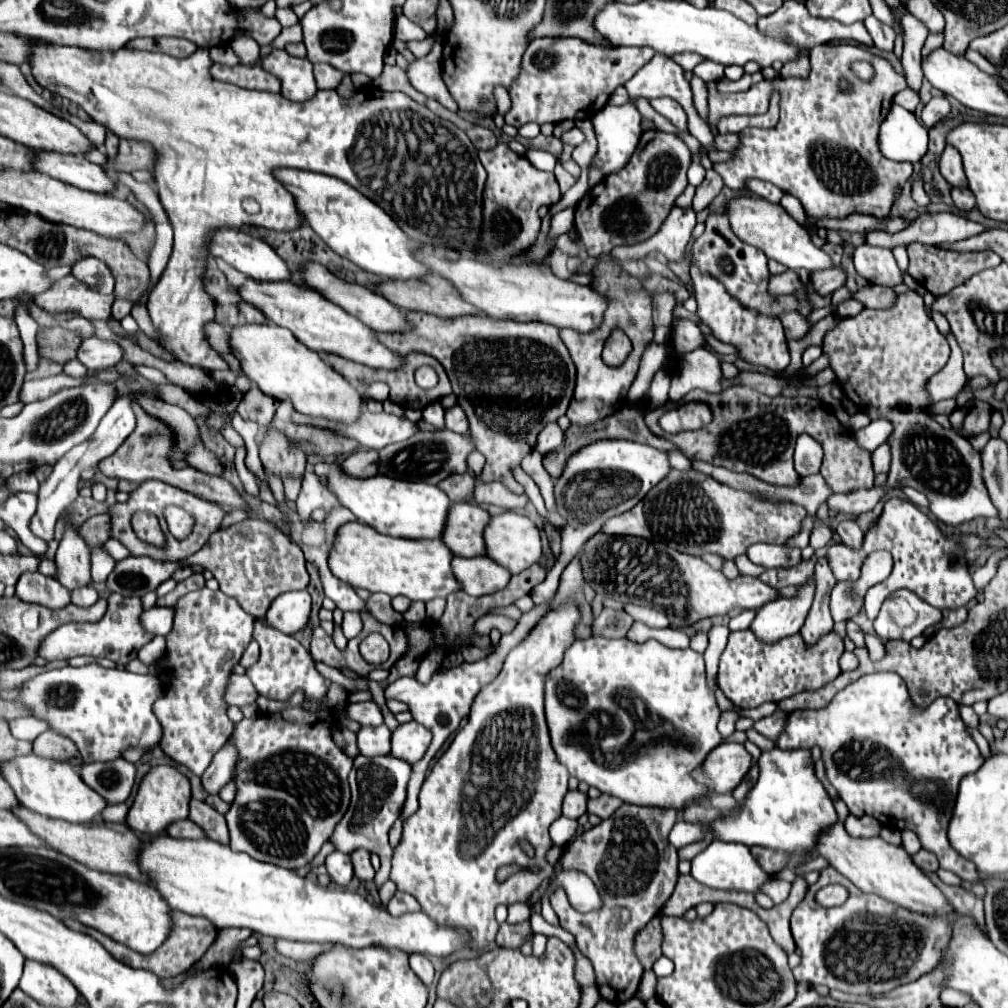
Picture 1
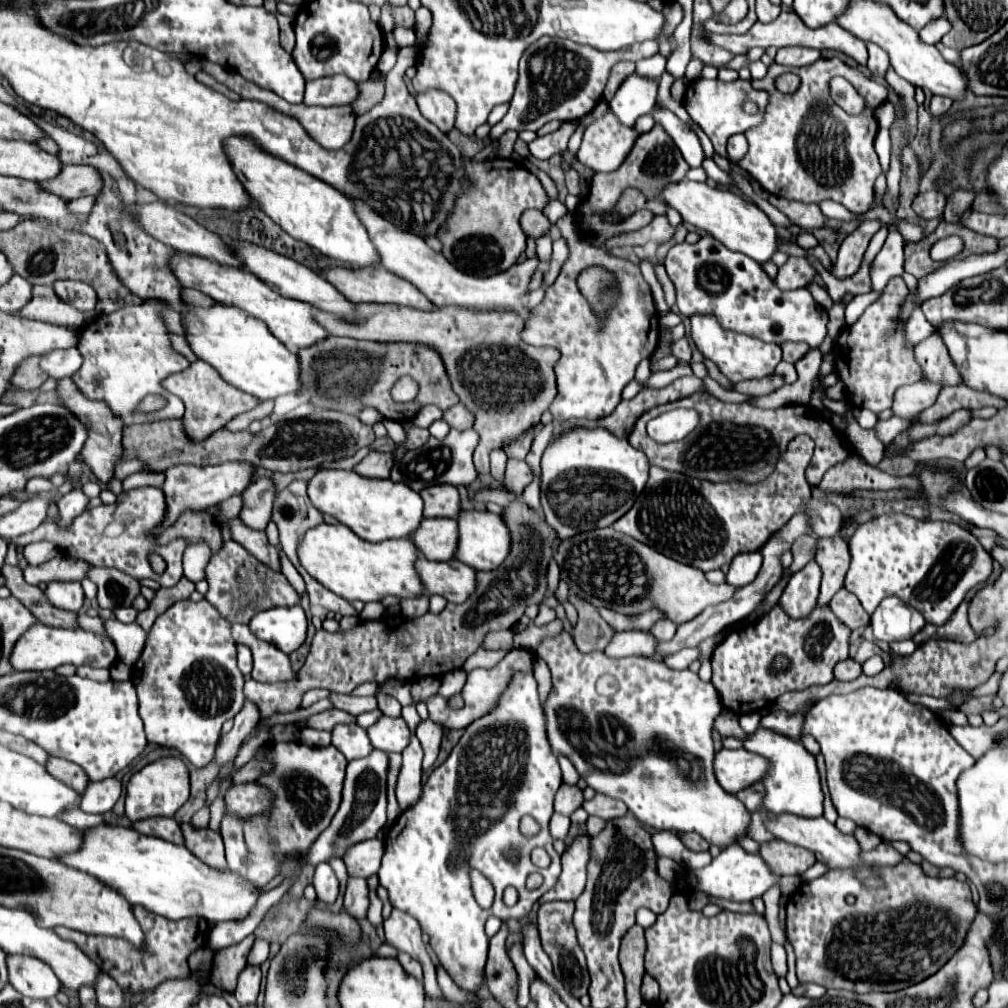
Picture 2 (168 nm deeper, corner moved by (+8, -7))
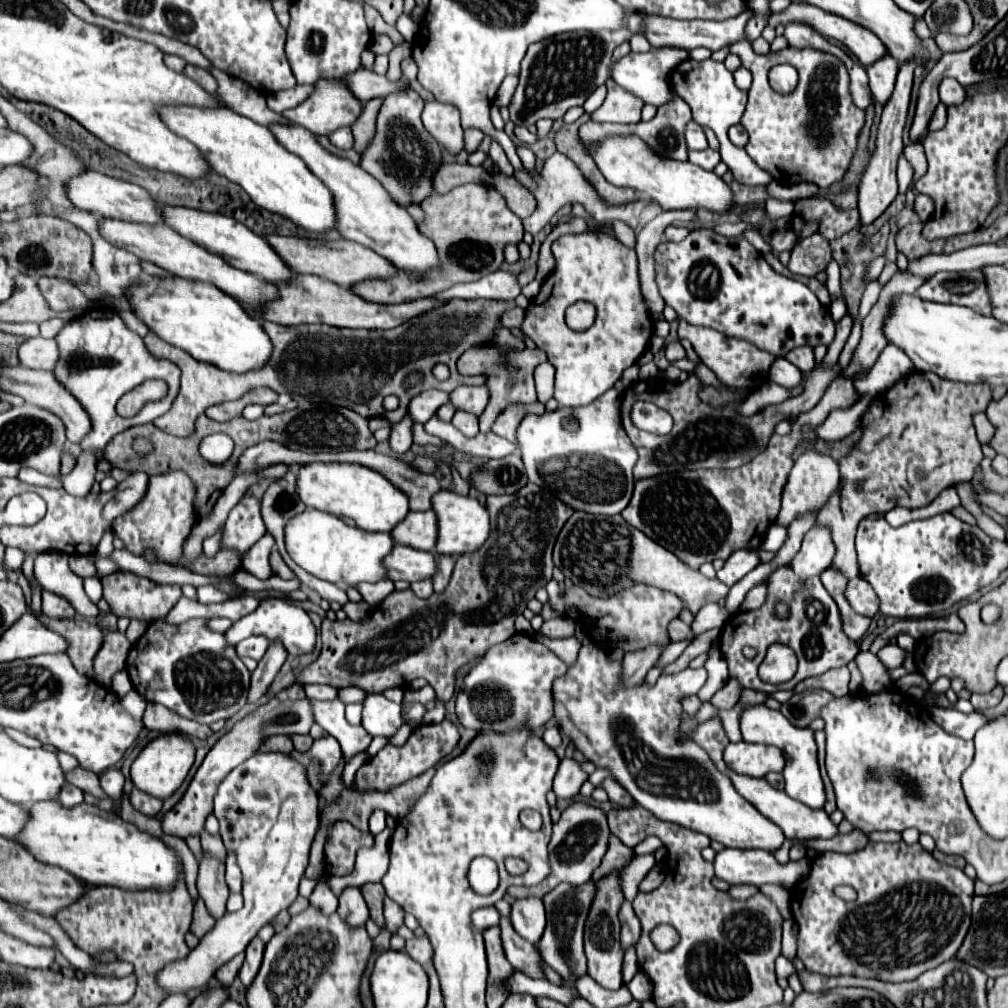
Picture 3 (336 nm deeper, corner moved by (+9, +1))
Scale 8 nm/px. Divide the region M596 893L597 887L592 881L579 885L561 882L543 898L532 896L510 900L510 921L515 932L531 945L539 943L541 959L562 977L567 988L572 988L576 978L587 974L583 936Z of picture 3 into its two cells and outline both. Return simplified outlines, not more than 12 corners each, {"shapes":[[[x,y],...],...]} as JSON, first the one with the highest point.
{"shapes":[[[595,882],[543,896],[541,959],[567,988],[587,974],[584,927]],[[543,898],[510,900],[515,932],[539,943],[547,923]]]}

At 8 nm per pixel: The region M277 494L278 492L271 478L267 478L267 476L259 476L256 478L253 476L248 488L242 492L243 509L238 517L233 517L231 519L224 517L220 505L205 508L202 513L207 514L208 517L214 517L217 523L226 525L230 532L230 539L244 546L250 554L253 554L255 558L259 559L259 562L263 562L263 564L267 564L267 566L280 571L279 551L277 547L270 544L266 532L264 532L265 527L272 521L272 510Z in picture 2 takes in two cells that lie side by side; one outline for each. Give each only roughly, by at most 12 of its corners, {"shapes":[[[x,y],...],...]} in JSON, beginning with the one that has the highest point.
{"shapes":[[[253,476],[238,517],[253,530],[272,521],[271,478]],[[220,505],[202,513],[226,525],[230,539],[259,562],[280,571],[280,555],[266,532],[239,517],[224,517]]]}

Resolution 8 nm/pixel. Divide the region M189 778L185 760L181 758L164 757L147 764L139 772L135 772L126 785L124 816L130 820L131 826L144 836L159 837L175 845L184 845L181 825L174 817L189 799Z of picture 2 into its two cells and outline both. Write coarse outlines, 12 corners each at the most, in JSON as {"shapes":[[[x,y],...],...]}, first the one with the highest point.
{"shapes":[[[164,757],[126,785],[131,824],[175,817],[189,799],[185,760]],[[174,817],[149,818],[131,826],[147,837],[184,845]]]}

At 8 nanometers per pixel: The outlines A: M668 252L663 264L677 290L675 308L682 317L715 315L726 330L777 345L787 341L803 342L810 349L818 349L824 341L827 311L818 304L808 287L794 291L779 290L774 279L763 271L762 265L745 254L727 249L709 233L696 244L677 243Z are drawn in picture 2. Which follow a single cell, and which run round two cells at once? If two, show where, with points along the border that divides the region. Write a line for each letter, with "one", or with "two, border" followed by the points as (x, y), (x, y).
A: one

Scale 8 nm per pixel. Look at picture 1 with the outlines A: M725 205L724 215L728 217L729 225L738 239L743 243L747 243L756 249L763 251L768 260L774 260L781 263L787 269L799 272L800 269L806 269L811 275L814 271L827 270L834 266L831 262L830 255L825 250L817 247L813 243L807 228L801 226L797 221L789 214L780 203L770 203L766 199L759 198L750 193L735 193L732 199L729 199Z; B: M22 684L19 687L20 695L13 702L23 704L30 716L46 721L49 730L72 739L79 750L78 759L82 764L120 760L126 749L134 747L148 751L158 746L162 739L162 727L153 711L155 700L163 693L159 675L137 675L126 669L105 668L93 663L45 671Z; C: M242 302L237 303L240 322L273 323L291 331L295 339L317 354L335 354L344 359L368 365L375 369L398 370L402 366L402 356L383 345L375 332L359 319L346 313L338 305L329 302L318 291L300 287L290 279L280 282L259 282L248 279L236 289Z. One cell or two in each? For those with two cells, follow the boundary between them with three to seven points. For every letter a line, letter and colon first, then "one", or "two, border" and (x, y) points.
A: one
B: one
C: two, border (242, 301), (244, 300), (256, 307), (268, 321)

